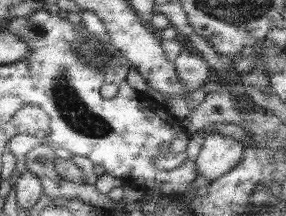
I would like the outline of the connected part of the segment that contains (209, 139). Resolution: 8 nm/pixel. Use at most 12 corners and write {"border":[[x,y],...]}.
{"border":[[206,131],[196,170],[210,184],[240,164],[242,142]]}

